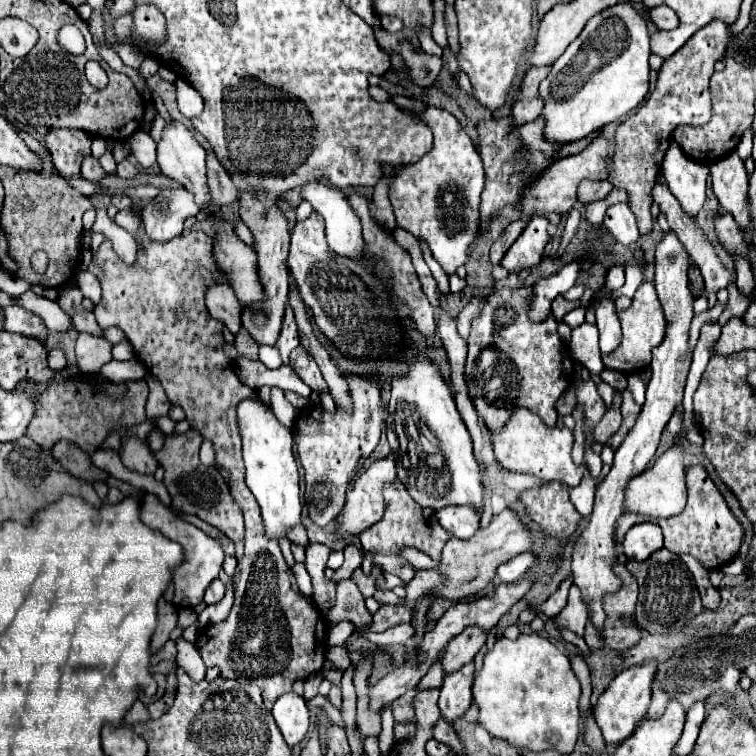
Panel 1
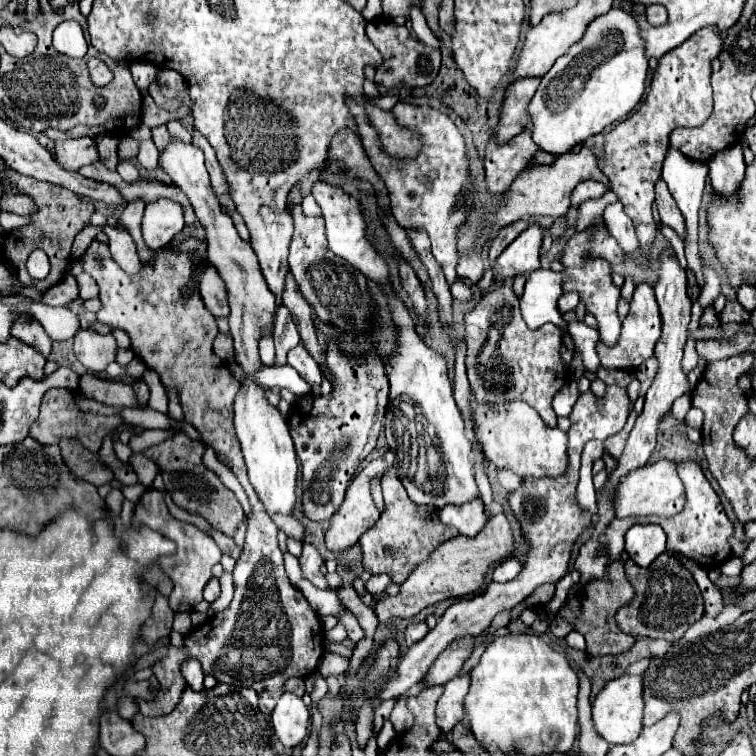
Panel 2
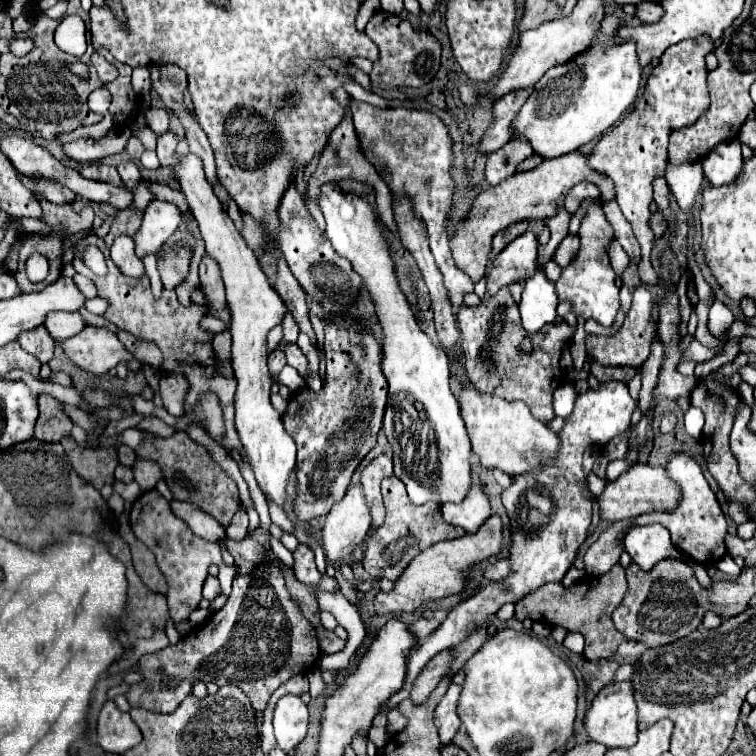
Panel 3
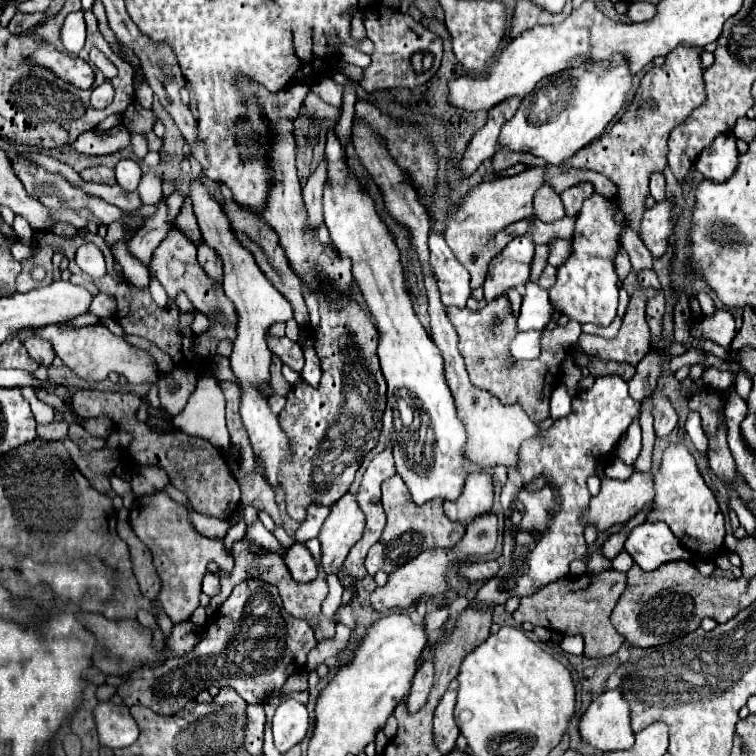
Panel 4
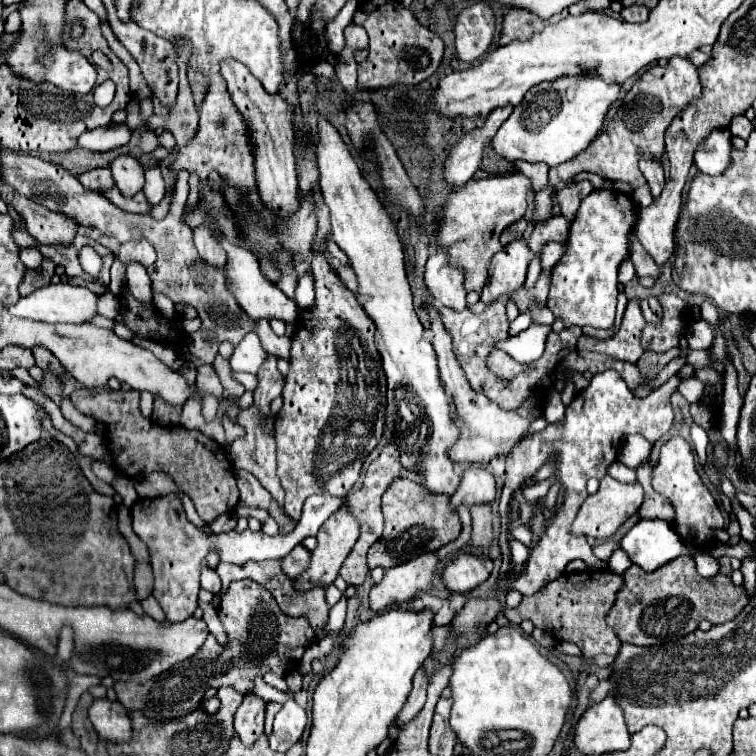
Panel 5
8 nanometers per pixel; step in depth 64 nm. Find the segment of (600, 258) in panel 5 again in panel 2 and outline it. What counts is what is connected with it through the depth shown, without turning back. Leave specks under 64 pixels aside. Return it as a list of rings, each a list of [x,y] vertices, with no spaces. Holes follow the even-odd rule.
[[[590,260],[584,268],[568,268],[566,278],[564,278],[564,292],[576,290],[580,294],[580,300],[586,302],[586,310],[596,316],[598,330],[600,330],[600,340],[608,348],[616,346],[618,336],[620,336],[620,318],[616,314],[616,304],[620,300],[620,290],[614,286],[610,272],[612,272],[610,262]]]

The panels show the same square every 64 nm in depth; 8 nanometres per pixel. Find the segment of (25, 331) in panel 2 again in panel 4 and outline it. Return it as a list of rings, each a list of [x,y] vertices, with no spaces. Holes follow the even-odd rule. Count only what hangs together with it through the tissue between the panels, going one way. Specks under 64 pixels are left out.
[[[30,334],[24,342],[24,348],[28,348],[28,354],[44,366],[50,366],[50,362],[54,360],[54,352],[52,352],[52,344],[48,344],[48,340],[44,340],[40,334]]]

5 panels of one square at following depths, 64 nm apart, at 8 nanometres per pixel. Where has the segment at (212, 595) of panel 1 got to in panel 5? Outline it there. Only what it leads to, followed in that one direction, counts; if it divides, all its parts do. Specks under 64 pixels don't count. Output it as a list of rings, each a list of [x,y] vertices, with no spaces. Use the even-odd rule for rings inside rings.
[[[208,566],[202,570],[202,588],[206,588],[212,594],[220,592],[220,578],[218,578],[216,570],[212,570]]]

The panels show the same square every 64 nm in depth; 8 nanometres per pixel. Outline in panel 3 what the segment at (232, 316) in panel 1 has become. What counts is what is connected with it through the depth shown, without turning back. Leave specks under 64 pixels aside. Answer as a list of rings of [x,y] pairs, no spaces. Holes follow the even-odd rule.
[[[204,254],[202,262],[200,262],[200,290],[206,296],[208,308],[224,310],[228,306],[226,296],[224,296],[224,284],[222,284],[220,268],[208,254]]]

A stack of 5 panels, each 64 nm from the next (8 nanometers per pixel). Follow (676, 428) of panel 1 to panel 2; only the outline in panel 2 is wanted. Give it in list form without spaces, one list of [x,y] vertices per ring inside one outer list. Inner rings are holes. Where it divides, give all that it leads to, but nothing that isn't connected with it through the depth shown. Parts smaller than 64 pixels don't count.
[[[686,394],[686,396],[680,396],[674,404],[672,404],[672,414],[674,414],[674,418],[676,418],[676,422],[678,424],[682,424],[684,422],[684,416],[686,416],[686,412],[690,410],[690,396]]]

